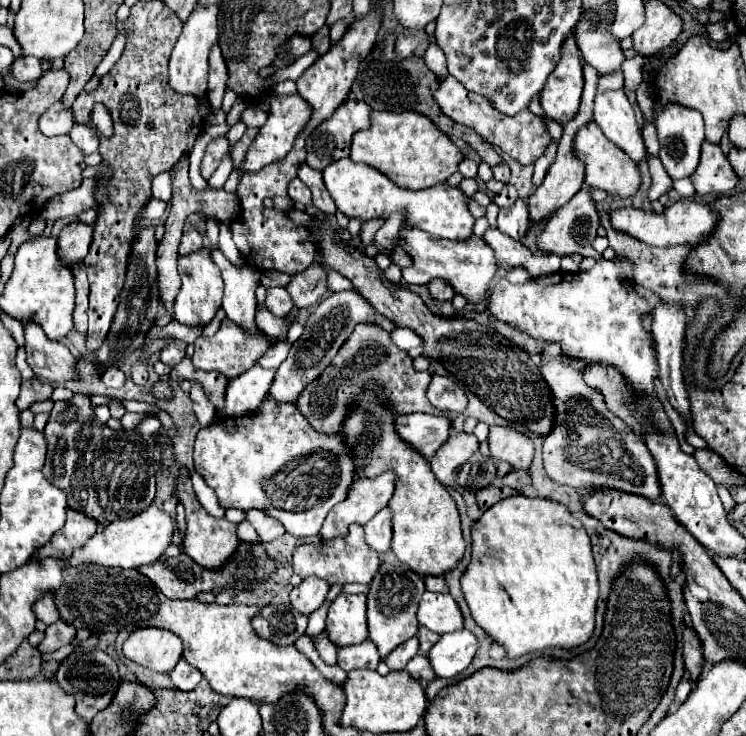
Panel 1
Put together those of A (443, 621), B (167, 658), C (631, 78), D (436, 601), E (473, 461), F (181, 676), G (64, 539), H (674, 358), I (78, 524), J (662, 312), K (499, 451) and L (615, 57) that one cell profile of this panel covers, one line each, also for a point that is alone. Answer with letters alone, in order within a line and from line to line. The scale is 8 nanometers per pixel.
A D
B
C
E
F
G I
H J
K
L

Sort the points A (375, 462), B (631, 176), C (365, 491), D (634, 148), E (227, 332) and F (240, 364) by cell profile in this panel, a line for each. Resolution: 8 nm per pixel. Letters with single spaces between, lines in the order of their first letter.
A
B
C
D
E F

